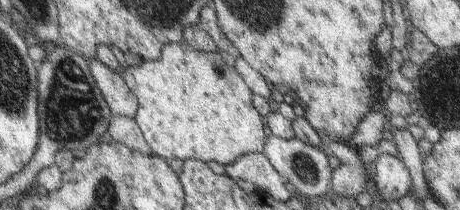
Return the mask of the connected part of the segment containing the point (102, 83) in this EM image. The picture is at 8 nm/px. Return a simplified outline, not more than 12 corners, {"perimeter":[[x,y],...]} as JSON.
{"perimeter":[[90,66],[113,114],[136,118],[139,98],[123,73]]}

